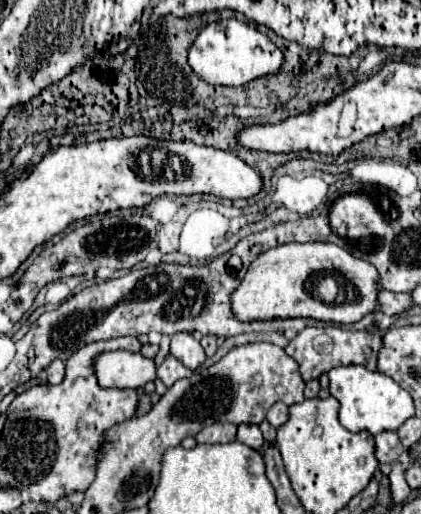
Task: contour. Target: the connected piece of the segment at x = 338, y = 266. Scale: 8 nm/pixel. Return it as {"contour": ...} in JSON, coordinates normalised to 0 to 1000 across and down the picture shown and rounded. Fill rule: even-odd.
{"contour":[[[670,475],[637,490],[622,490],[594,514],[570,560],[551,572],[551,603],[575,626],[717,615],[770,626],[841,630],[893,603],[898,537],[903,533],[884,514],[841,502],[827,486],[798,475]],[[774,537],[789,537],[808,564],[808,572],[798,572],[798,584],[789,588],[774,588],[774,580],[755,564],[760,549]]]}

